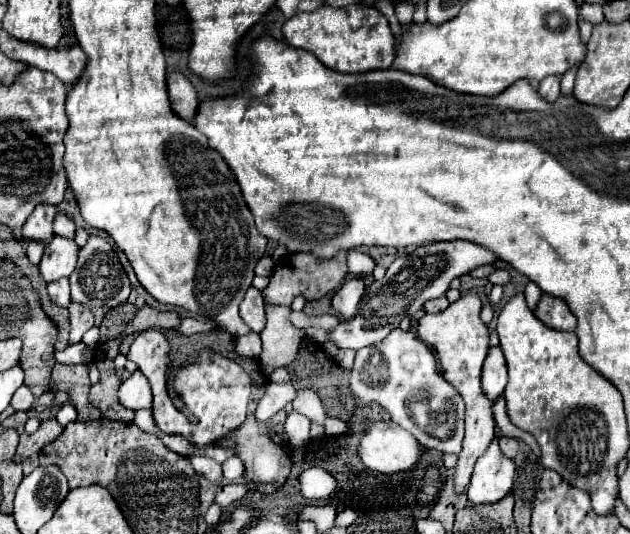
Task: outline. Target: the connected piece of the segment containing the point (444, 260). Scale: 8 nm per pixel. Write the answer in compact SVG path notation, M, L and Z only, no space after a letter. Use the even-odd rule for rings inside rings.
M470 241L422 245L408 255L396 257L388 267L386 277L374 281L370 289L364 293L354 319L342 321L336 329L330 331L330 341L334 341L338 347L350 347L356 351L374 345L386 339L386 335L392 329L396 329L404 317L412 317L416 311L420 311L428 299L442 297L448 291L452 279L470 273L480 265L494 265L496 261L498 257L492 251L484 249L482 245L474 245Z

